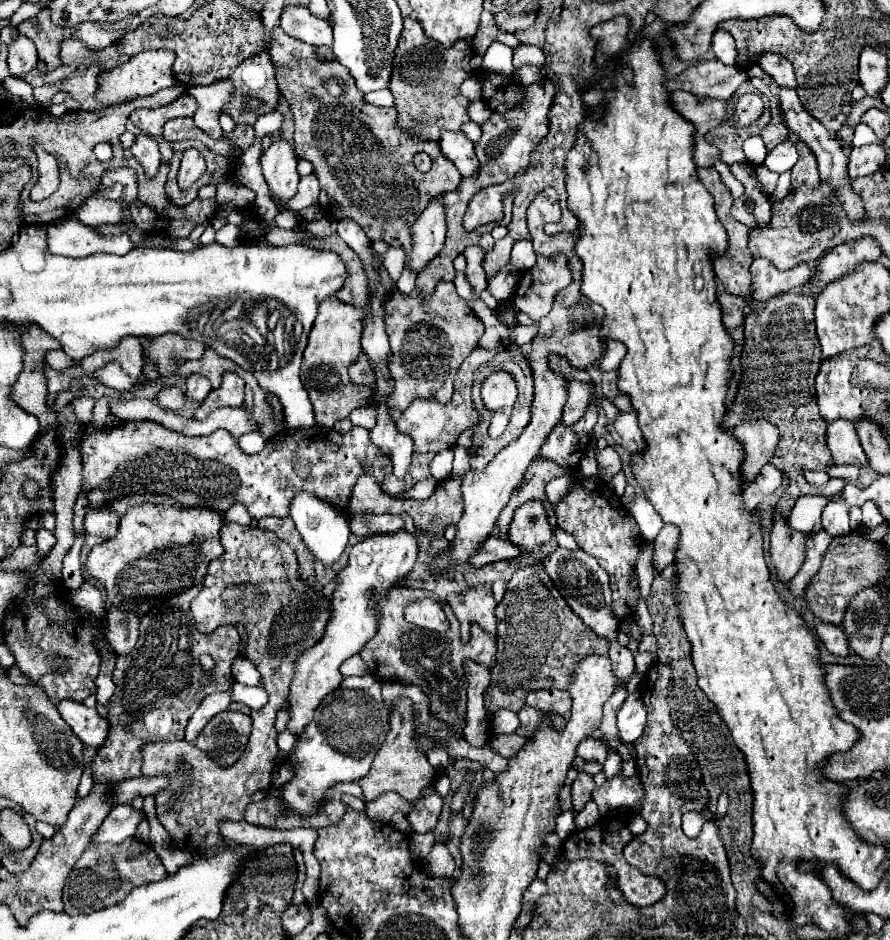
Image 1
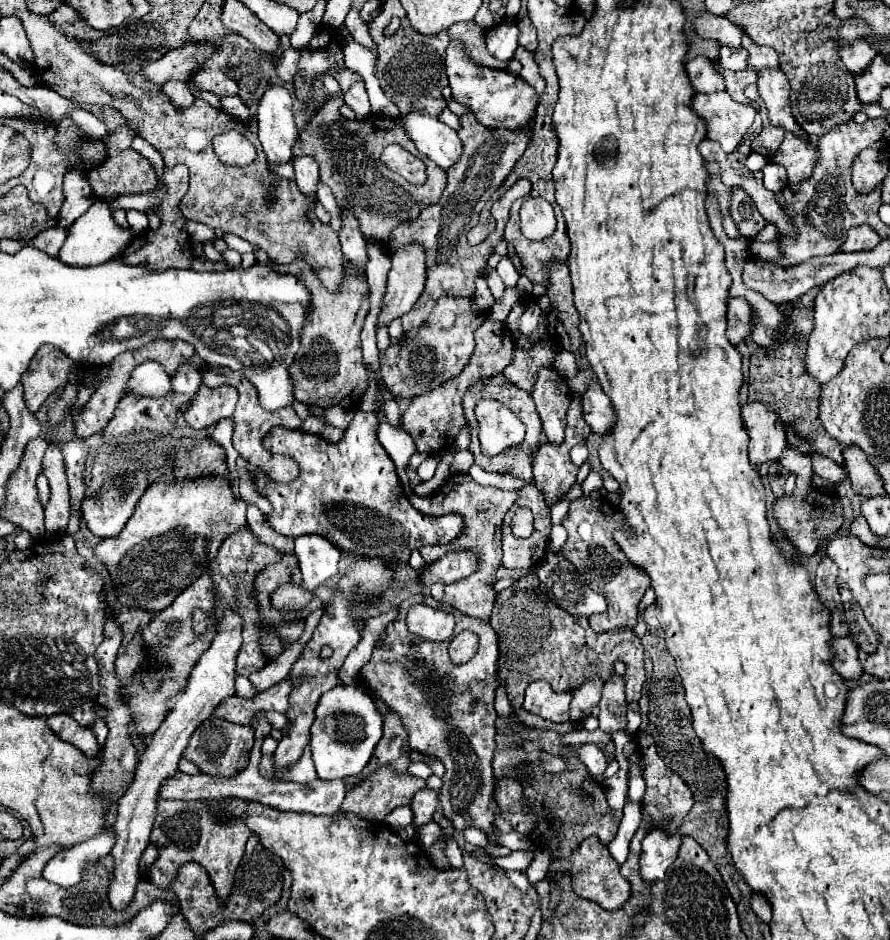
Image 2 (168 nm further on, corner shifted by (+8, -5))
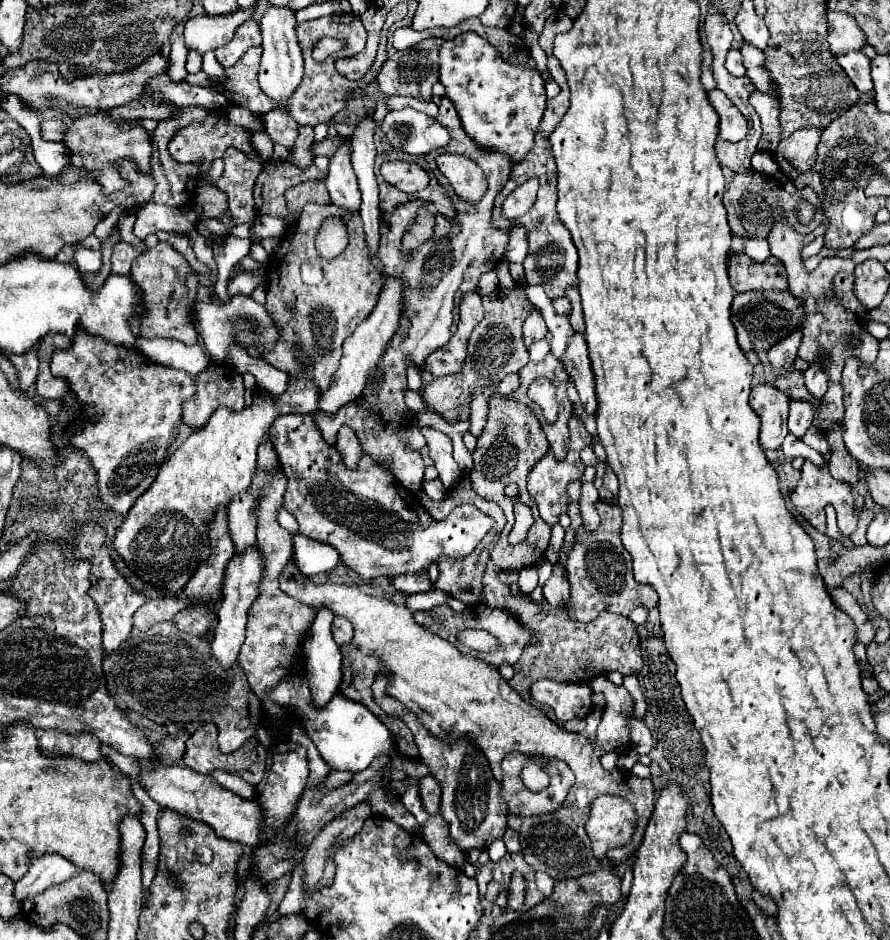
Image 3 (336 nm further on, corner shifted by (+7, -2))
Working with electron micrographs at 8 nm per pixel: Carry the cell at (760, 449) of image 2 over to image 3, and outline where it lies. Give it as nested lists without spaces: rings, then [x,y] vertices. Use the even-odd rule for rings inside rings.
[[[759,384],[751,390],[749,404],[761,418],[761,432],[759,432],[761,448],[777,450],[789,432],[787,430],[789,398],[771,384]]]

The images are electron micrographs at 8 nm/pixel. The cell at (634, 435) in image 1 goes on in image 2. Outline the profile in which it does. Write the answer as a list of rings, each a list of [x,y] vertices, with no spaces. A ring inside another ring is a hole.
[[[592,379],[588,383],[588,391],[582,395],[582,413],[584,413],[584,421],[590,425],[590,429],[598,435],[604,435],[606,431],[610,431],[610,427],[616,421],[614,409],[610,405],[610,399],[606,397],[606,393],[602,391],[602,387],[598,385],[596,379]]]

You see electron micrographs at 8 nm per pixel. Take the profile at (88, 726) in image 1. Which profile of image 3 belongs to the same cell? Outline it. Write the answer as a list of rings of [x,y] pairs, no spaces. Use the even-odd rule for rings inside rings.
[[[45,730],[39,738],[39,748],[45,754],[67,754],[75,756],[87,762],[95,762],[101,758],[99,752],[99,738],[91,732],[83,734],[67,734],[67,732],[57,732],[57,730]]]

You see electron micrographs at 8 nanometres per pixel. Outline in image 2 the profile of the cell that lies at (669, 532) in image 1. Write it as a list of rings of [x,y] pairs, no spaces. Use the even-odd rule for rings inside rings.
[[[580,497],[570,501],[570,513],[564,519],[564,527],[568,531],[568,539],[562,545],[562,555],[586,577],[586,583],[606,597],[608,609],[604,613],[598,613],[588,619],[590,627],[598,633],[612,631],[618,627],[632,627],[638,619],[638,603],[644,597],[644,593],[650,589],[650,577],[632,565],[618,543],[614,541],[612,533],[616,527],[622,525],[622,513],[616,505],[612,505],[608,499],[592,499],[592,497]]]

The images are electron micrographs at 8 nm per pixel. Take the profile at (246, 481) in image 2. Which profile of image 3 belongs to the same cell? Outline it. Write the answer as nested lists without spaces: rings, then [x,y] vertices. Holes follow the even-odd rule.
[[[281,508],[281,510],[277,512],[277,522],[279,522],[283,528],[287,528],[291,534],[297,532],[297,522],[295,522],[295,518],[293,518],[285,508]]]

